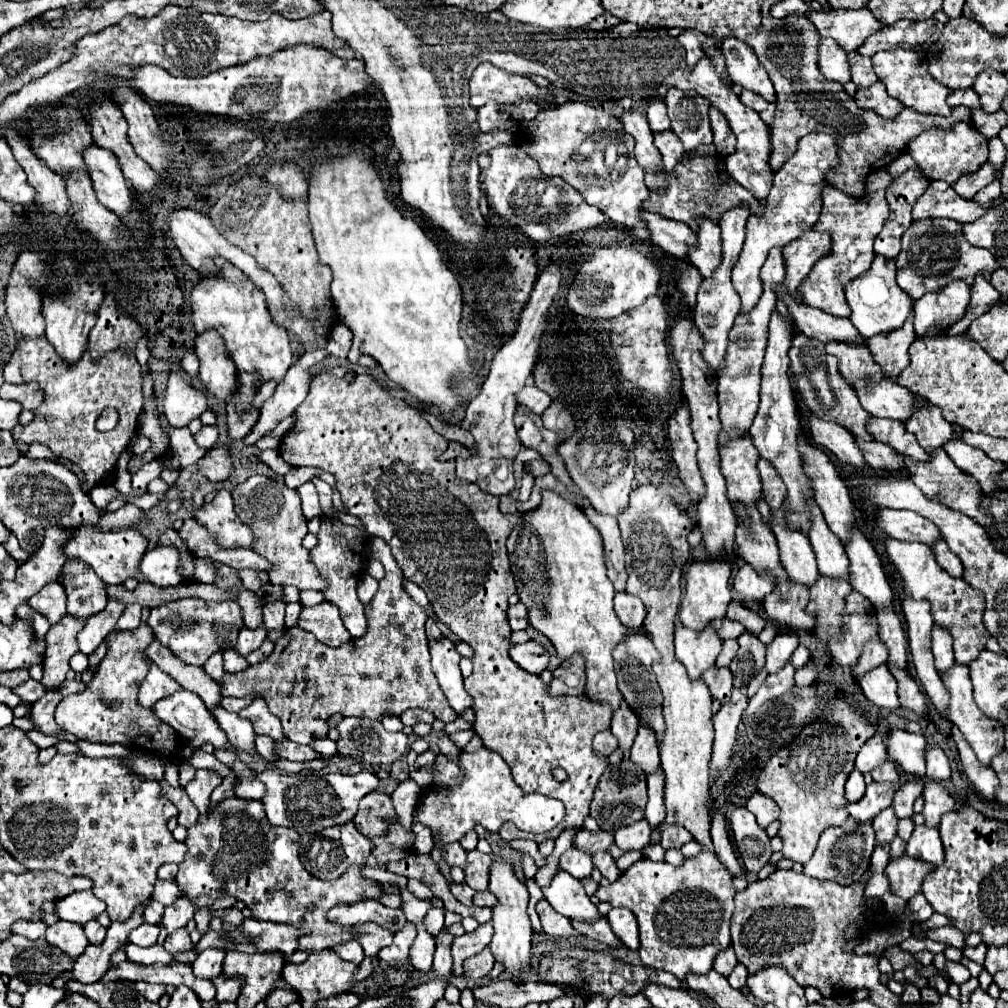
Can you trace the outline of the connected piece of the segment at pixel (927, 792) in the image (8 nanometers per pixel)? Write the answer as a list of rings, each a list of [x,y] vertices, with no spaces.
[[[933,780],[925,784],[923,798],[925,798],[925,808],[923,808],[925,826],[931,826],[931,828],[937,828],[941,816],[955,808],[955,800],[949,794],[949,790],[943,784],[937,784]]]

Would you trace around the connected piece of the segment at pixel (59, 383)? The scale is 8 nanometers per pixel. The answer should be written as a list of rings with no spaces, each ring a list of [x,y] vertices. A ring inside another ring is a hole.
[[[45,336],[37,338],[37,340],[21,340],[17,342],[17,348],[9,360],[9,364],[5,366],[5,382],[39,382],[39,386],[45,390],[45,400],[37,410],[37,416],[31,424],[27,426],[15,426],[13,428],[13,438],[25,444],[31,442],[41,442],[47,444],[51,448],[51,452],[57,458],[65,458],[73,464],[77,464],[87,480],[83,482],[83,490],[91,492],[91,488],[95,488],[101,482],[111,482],[113,480],[113,472],[115,472],[115,462],[119,458],[119,454],[129,446],[129,440],[133,436],[133,432],[137,430],[137,416],[143,410],[143,390],[141,390],[141,366],[137,362],[135,356],[129,356],[127,352],[109,352],[109,356],[103,356],[101,360],[93,360],[89,356],[89,350],[85,352],[85,356],[81,360],[77,360],[77,364],[65,364],[65,360],[61,360],[55,352],[55,348],[45,340]],[[113,406],[119,412],[119,424],[111,430],[111,432],[97,432],[95,430],[95,420],[99,418],[99,414],[107,408]]]

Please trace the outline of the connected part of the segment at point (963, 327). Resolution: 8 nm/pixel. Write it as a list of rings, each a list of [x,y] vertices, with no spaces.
[[[977,276],[973,288],[971,288],[971,300],[969,300],[969,308],[963,316],[963,320],[959,320],[955,326],[951,326],[947,330],[947,334],[961,334],[961,332],[967,332],[969,330],[969,324],[983,316],[985,312],[991,310],[991,306],[997,302],[997,298],[991,298],[991,284],[983,278],[983,276]]]

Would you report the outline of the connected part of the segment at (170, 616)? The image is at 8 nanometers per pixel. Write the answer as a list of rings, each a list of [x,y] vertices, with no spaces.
[[[197,598],[177,600],[177,602],[163,604],[159,608],[153,608],[147,624],[153,628],[157,640],[163,646],[171,648],[171,652],[177,658],[181,658],[185,664],[191,664],[191,666],[203,666],[213,652],[221,650],[221,646],[217,644],[217,634],[215,634],[217,624],[243,628],[241,606],[237,602],[203,602]]]

